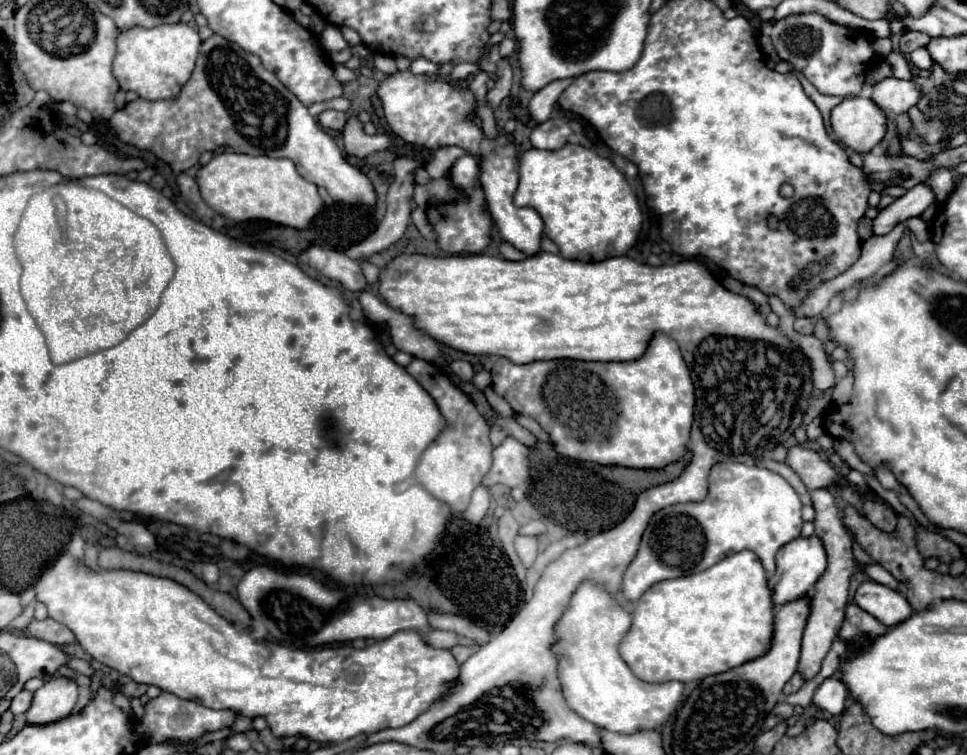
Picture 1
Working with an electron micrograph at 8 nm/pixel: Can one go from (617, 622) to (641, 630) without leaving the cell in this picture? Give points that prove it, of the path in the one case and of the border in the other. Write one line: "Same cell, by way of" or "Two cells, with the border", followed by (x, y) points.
Two cells, with the border (631, 612), (633, 615), (632, 627), (629, 627), (628, 634), (625, 635), (624, 640), (620, 644), (619, 651), (621, 657), (640, 680), (657, 683)

